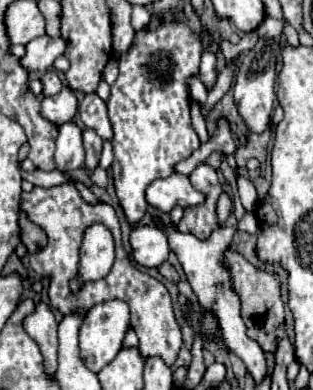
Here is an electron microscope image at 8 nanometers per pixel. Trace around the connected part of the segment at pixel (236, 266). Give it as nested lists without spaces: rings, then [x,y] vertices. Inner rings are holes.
[[[226,249],[222,263],[230,269],[232,277],[232,289],[236,295],[240,295],[240,313],[248,327],[248,337],[260,343],[260,347],[266,353],[276,353],[278,341],[286,335],[284,333],[284,303],[280,299],[280,281],[274,273],[258,271],[254,265],[250,265],[240,253]]]

